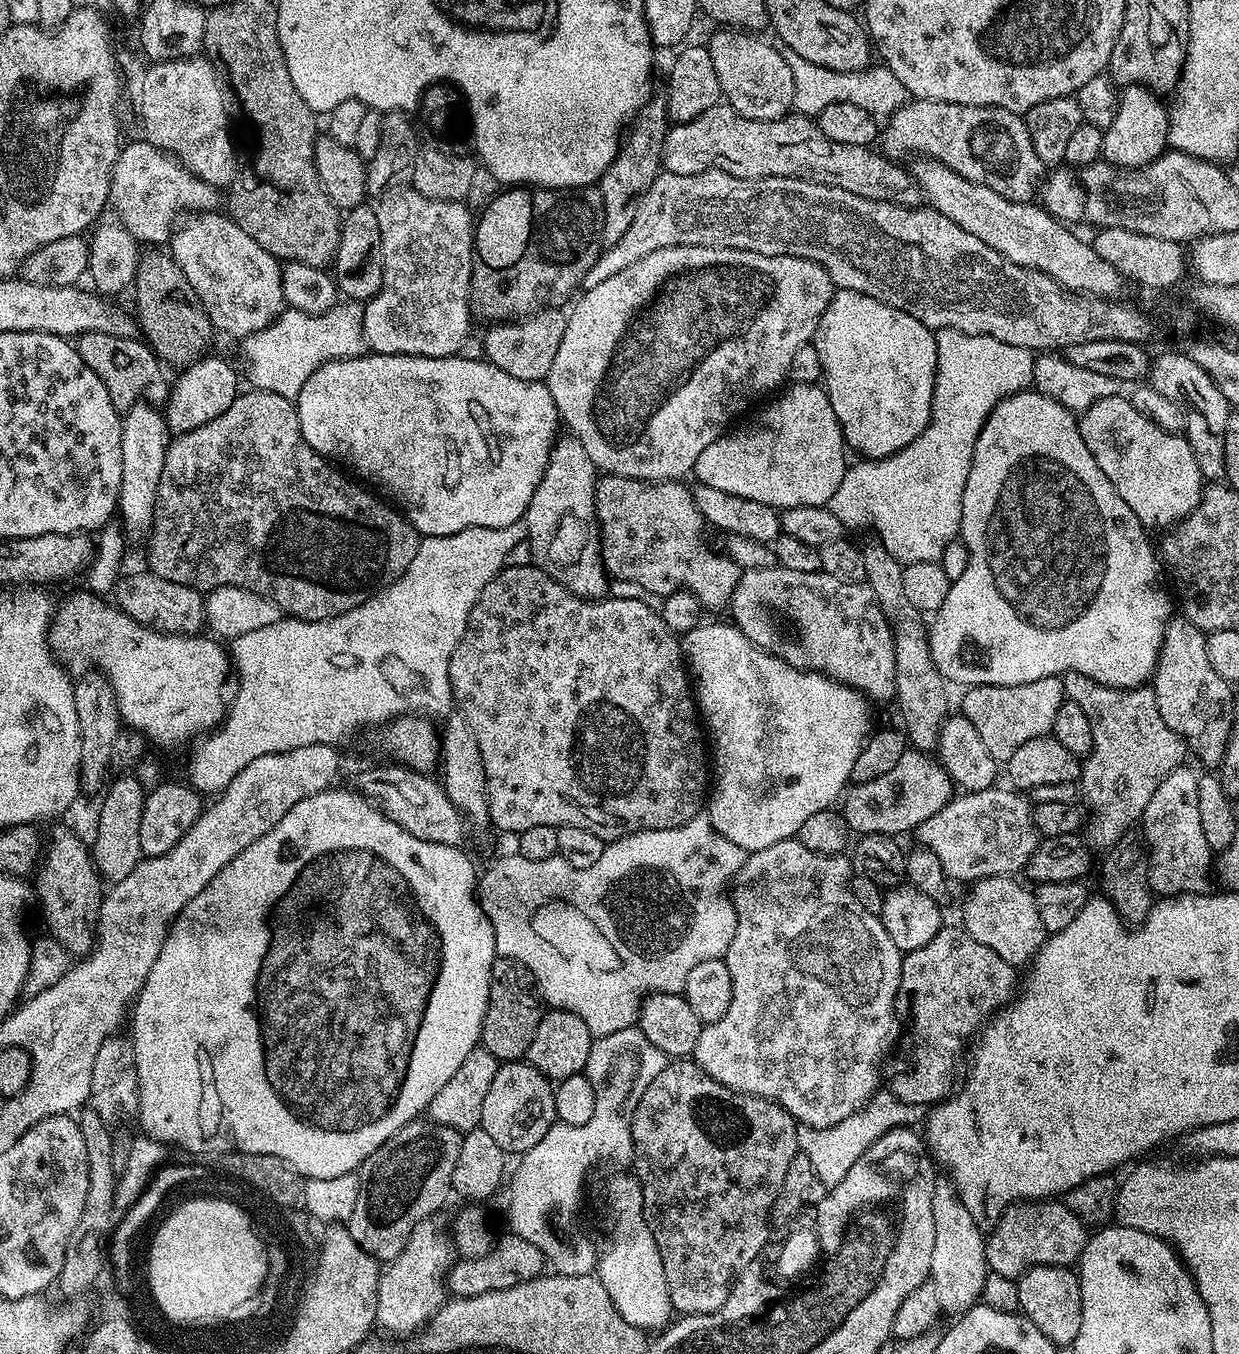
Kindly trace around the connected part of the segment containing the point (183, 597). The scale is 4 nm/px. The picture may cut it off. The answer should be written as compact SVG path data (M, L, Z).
M150 570L132 572L120 577L114 589L115 607L125 612L131 620L156 632L190 636L199 633L205 627L204 596L196 588L170 582L161 576L155 576Z

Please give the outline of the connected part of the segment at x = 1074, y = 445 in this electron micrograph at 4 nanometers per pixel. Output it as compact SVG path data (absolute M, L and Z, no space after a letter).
M1035 390L1016 392L1013 396L1007 396L1005 400L996 403L994 410L986 418L984 429L978 434L977 444L974 446L969 477L966 478L965 490L962 491L959 535L968 548L966 571L962 578L952 581L950 594L946 594L946 602L942 602L942 606L935 612L933 620L936 621L933 624L931 621L928 632L928 645L934 658L934 666L938 666L945 681L953 685L964 684L963 686L1010 686L1034 682L1047 676L1060 676L1066 672L1086 674L1086 678L1111 688L1139 688L1151 681L1160 659L1160 647L1168 629L1168 622L1174 616L1174 604L1170 599L1169 589L1167 592L1166 589L1160 588L1160 576L1156 573L1158 552L1157 549L1156 552L1152 549L1152 544L1148 541L1149 533L1144 523L1137 518L1134 510L1130 510L1130 506L1126 506L1126 502L1122 502L1122 494L1114 490L1110 478L1102 474L1102 466L1094 462L1094 454L1086 450L1077 413L1062 406L1062 402L1056 402L1054 398Z

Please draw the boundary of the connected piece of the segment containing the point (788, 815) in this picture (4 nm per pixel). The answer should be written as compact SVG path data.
M704 622L699 628L683 633L682 655L686 661L687 671L690 673L691 683L694 685L694 696L698 701L699 711L702 713L702 724L706 729L707 739L710 741L710 764L714 769L714 779L711 781L710 795L706 800L708 821L712 823L718 834L730 838L734 846L744 849L748 854L766 850L766 846L774 846L774 842L793 839L796 831L802 826L802 822L806 822L806 818L818 814L818 810L833 807L841 799L845 789L849 787L854 762L858 762L858 754L868 743L869 735L874 728L871 718L868 717L869 701L848 685L832 680L829 676L823 676L821 672L805 672L790 666L777 656L771 656L769 652L763 652L755 644L751 644L740 633L739 628L731 622L725 622L725 624Z

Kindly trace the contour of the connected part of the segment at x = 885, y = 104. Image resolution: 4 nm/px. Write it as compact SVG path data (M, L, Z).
M781 49L787 66L793 71L794 102L793 109L799 115L817 116L826 107L836 102L849 102L859 105L877 120L883 119L902 105L908 103L910 95L893 71L883 64L869 65L862 71L834 71L828 67L817 66L806 58L799 56L794 50Z

